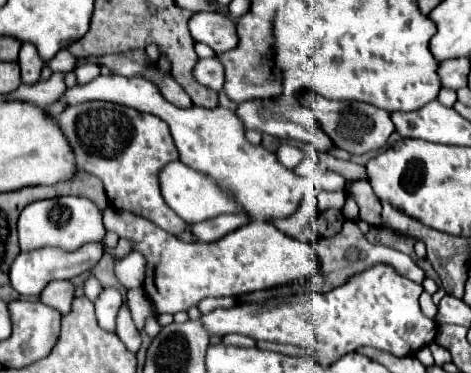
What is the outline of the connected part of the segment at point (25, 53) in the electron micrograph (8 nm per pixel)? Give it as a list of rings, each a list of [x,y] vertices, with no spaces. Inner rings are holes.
[[[25,42],[19,50],[17,62],[19,62],[19,68],[21,68],[21,82],[23,84],[35,84],[39,80],[41,68],[43,68],[43,64],[39,62],[39,58],[35,54],[35,46]]]

